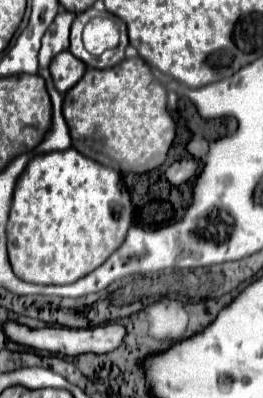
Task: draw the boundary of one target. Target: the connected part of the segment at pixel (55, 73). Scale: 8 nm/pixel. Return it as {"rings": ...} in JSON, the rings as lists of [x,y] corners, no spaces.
{"rings":[[[65,50],[59,56],[55,56],[55,60],[51,62],[49,70],[51,70],[51,76],[53,76],[55,88],[61,94],[65,94],[67,90],[71,90],[81,80],[81,76],[85,74],[87,66],[85,66],[85,62],[77,60],[71,52]]]}

